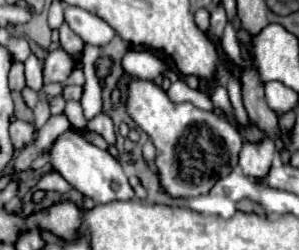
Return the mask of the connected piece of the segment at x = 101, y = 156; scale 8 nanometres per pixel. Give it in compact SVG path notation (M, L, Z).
M71 131L71 137L57 137L49 147L49 155L51 155L53 171L59 173L79 193L91 197L95 203L109 203L115 199L121 201L135 199L127 175L123 167L117 163L117 159L111 157L107 151L87 143L77 131Z

